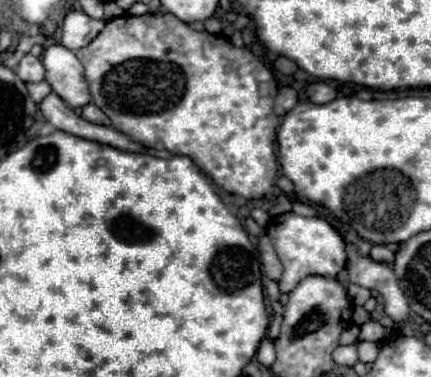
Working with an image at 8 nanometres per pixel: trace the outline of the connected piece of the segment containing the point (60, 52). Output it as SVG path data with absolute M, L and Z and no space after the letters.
M61 44L49 46L43 54L43 66L45 80L67 102L67 106L81 108L91 102L87 82L83 80L83 66L69 48Z

